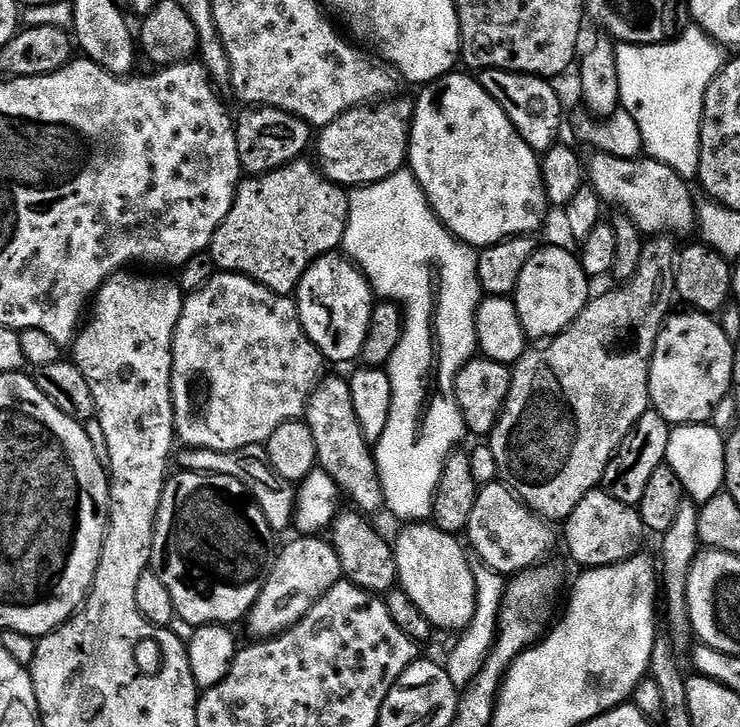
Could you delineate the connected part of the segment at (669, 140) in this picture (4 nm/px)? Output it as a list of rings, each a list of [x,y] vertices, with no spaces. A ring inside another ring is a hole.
[[[690,26],[677,40],[671,40],[652,42],[656,44],[628,42],[617,47],[620,103],[623,111],[631,114],[634,122],[638,122],[647,155],[651,159],[661,160],[673,168],[679,176],[692,178],[700,171],[700,123],[704,113],[704,95],[709,81],[721,67],[720,51],[722,48],[707,32],[697,26]]]

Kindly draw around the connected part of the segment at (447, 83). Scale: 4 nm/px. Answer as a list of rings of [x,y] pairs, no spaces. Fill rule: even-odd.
[[[455,70],[431,81],[421,92],[424,93],[417,98],[410,116],[407,163],[441,224],[457,240],[469,246],[487,246],[534,231],[550,211],[540,173],[541,157],[524,141],[506,110],[502,110],[475,75],[467,76]]]

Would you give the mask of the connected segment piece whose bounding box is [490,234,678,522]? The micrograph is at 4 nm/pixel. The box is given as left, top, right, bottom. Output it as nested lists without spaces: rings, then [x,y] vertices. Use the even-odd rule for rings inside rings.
[[[664,234],[649,239],[652,241],[641,250],[636,273],[629,278],[625,288],[616,288],[601,296],[593,295],[564,331],[557,336],[537,339],[524,349],[511,369],[512,385],[508,397],[500,417],[490,429],[494,460],[500,467],[500,476],[507,478],[511,487],[518,490],[520,499],[549,521],[567,521],[574,506],[599,485],[596,483],[601,483],[604,470],[622,439],[628,408],[640,414],[649,407],[648,366],[660,327],[673,307],[676,287],[674,265],[678,248],[667,239],[671,240]]]

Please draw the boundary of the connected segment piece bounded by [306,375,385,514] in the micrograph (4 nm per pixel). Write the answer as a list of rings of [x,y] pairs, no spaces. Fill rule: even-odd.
[[[326,376],[313,387],[306,409],[306,422],[314,434],[316,443],[316,459],[319,467],[329,472],[343,493],[356,503],[353,505],[359,511],[373,514],[372,512],[385,507],[384,491],[380,472],[376,468],[373,445],[358,422],[351,383],[345,377],[343,380],[340,376]]]

